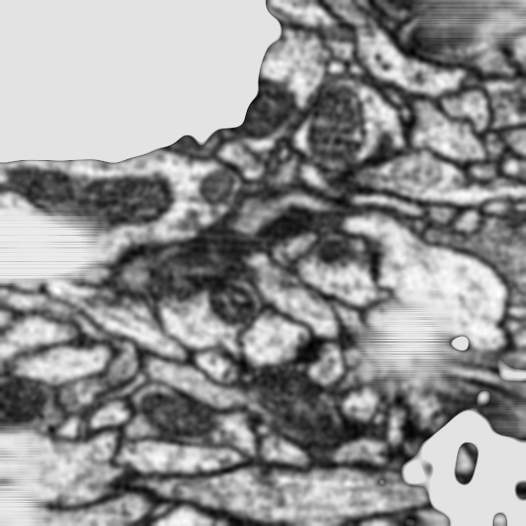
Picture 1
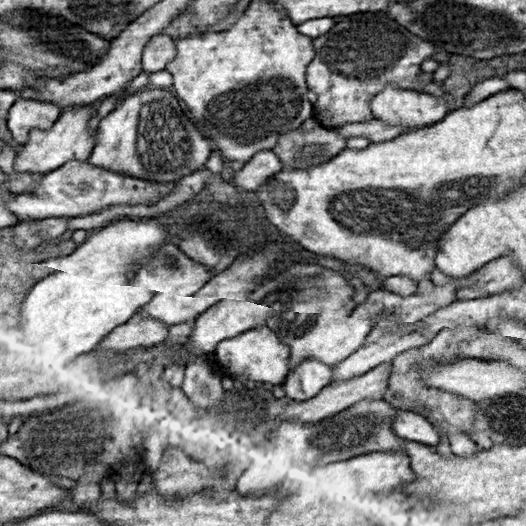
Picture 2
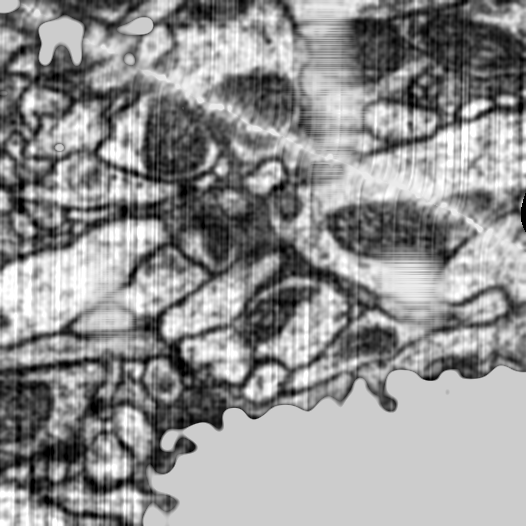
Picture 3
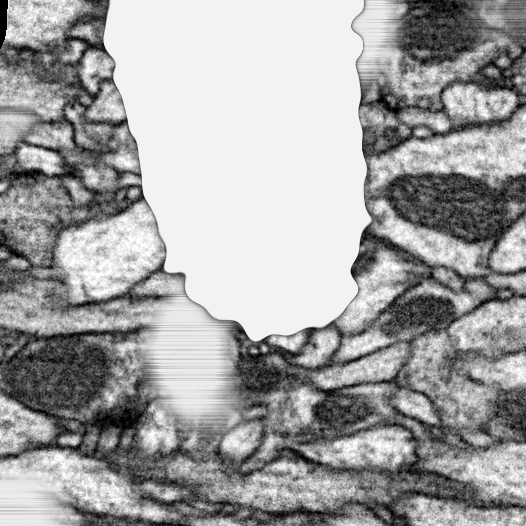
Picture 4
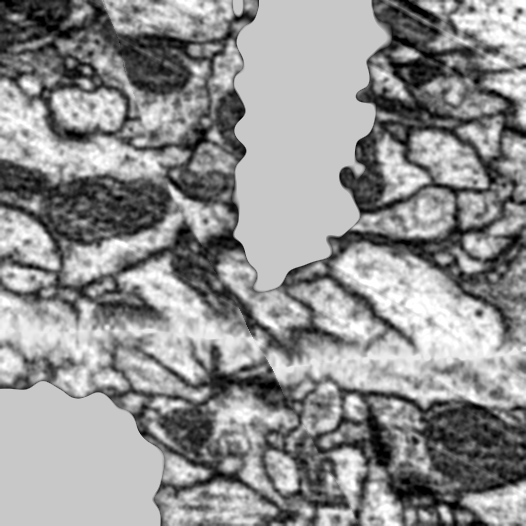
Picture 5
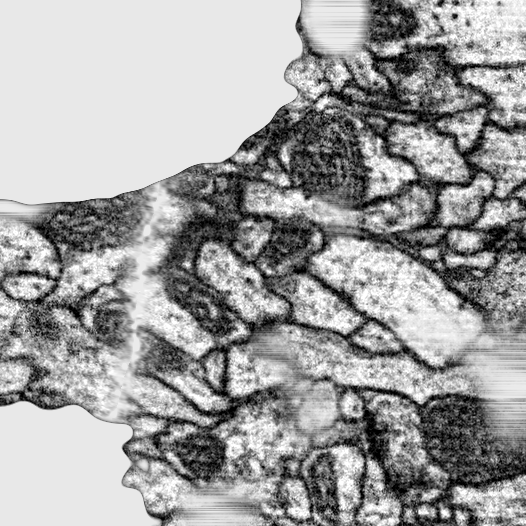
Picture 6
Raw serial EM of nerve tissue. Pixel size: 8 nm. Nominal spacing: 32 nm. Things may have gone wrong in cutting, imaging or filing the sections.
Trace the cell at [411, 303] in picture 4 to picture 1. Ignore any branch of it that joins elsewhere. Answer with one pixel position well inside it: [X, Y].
[122, 317]

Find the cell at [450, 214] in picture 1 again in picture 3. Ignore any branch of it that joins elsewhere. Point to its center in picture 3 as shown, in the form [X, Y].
[48, 218]

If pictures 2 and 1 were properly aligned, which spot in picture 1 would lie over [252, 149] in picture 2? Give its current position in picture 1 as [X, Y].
[246, 139]

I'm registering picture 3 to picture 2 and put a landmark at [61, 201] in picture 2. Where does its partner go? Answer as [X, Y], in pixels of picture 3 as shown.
[64, 190]

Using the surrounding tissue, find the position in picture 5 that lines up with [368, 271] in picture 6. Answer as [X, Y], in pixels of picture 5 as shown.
[384, 277]

